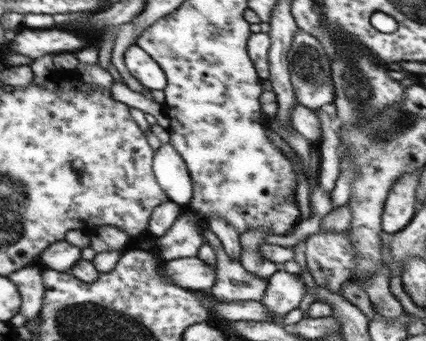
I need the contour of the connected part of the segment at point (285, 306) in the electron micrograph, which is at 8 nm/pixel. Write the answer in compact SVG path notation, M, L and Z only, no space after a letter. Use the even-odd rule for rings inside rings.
M279 270L268 279L267 290L260 301L275 314L273 318L280 325L286 314L302 302L306 290L299 276Z

